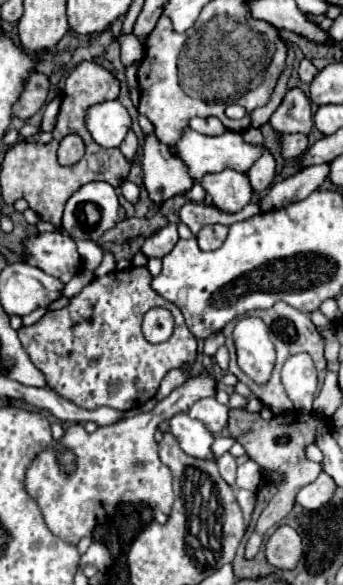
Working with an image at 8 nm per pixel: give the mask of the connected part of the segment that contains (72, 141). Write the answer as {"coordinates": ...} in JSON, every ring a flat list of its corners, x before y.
{"coordinates":[[70,134,60,142,58,148,58,162,60,164,74,164,84,156,84,142,80,136]]}

